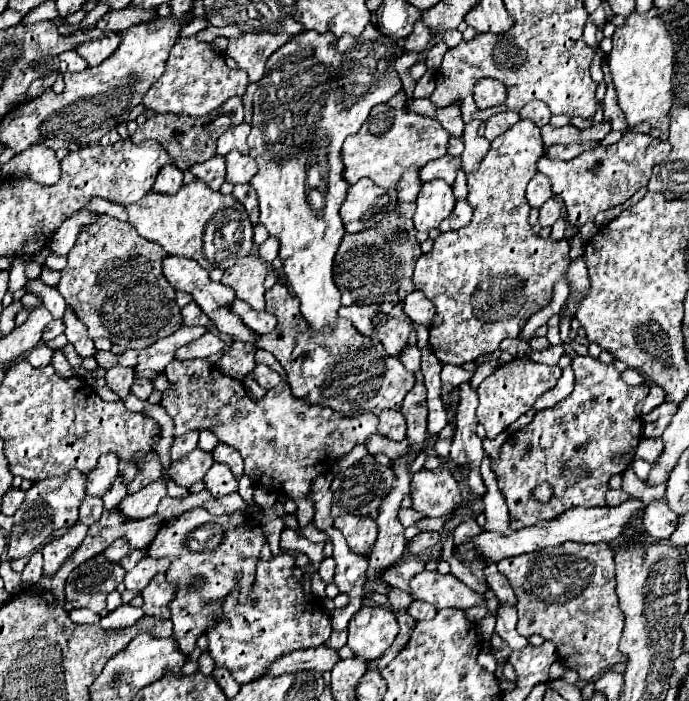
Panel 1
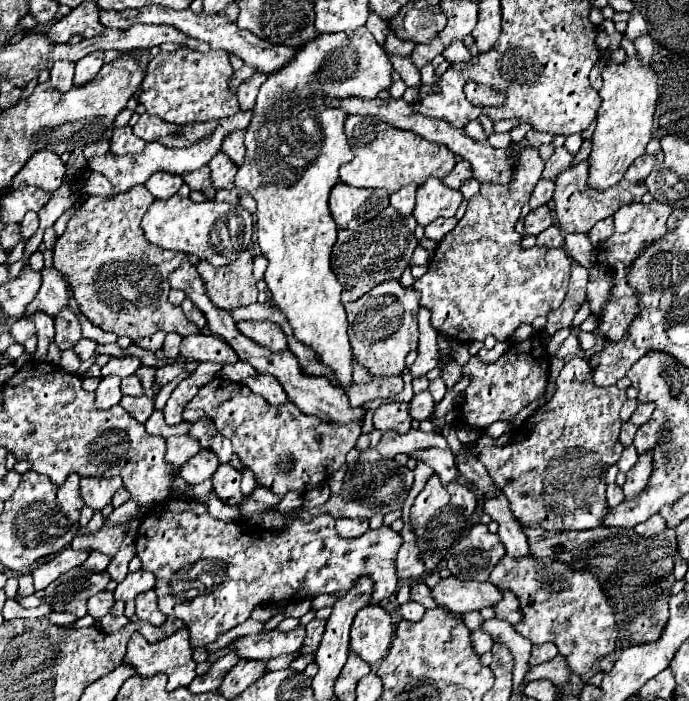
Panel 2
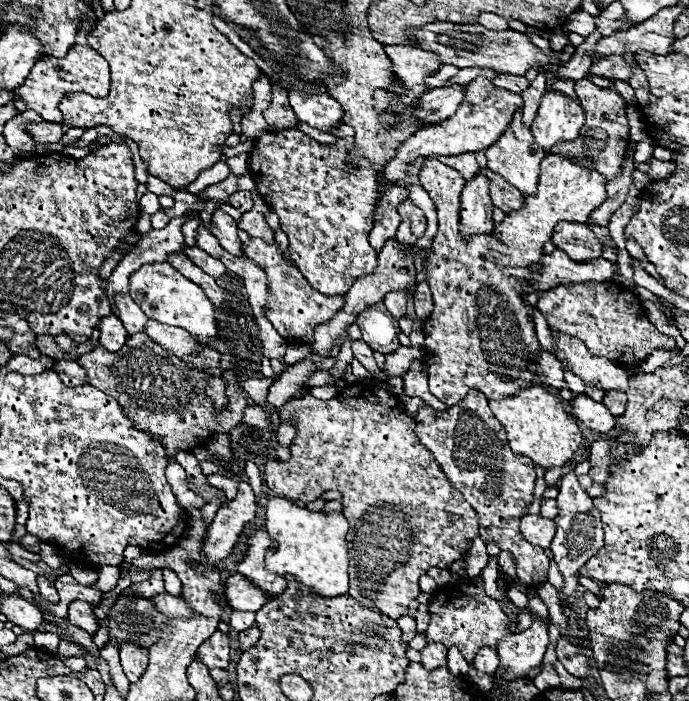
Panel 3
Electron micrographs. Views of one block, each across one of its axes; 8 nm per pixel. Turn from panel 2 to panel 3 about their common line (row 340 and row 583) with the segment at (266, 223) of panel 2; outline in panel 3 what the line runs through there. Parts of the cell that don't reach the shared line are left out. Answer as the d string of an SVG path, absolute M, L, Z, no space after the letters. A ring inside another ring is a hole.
M270 498L266 504L266 530L278 542L266 556L266 566L272 572L292 574L302 586L322 596L342 596L348 592L346 534L350 526L342 512L310 512L286 498Z

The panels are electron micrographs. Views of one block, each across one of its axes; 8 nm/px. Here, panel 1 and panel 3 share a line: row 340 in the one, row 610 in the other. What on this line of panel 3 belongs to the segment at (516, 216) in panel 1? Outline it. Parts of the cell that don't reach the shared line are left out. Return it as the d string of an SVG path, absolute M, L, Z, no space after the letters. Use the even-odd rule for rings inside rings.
M464 580L458 584L442 586L430 602L430 626L426 630L428 642L442 642L446 648L458 646L468 662L474 660L482 646L496 648L498 638L512 634L516 626L510 618L500 610L500 602L488 598L484 594L484 584L474 584L472 580Z

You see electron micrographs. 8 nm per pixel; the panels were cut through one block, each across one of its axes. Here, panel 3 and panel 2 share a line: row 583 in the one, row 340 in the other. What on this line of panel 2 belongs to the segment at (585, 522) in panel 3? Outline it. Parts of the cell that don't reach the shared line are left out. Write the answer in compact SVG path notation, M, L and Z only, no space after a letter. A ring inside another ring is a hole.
M570 334L562 344L560 344L560 348L558 348L558 352L556 352L556 356L558 358L564 358L564 360L568 360L568 358L574 358L574 356L578 356L582 350L580 350L580 342L578 342L578 338L576 338L576 334Z

